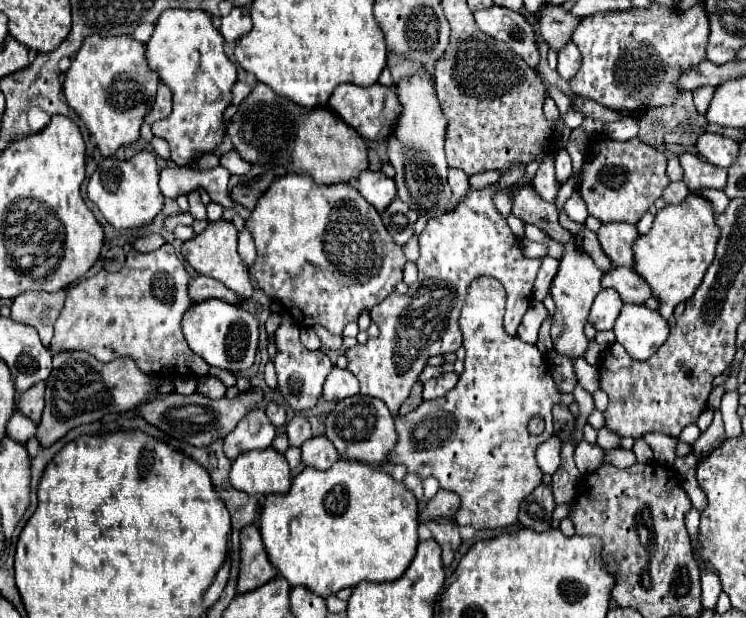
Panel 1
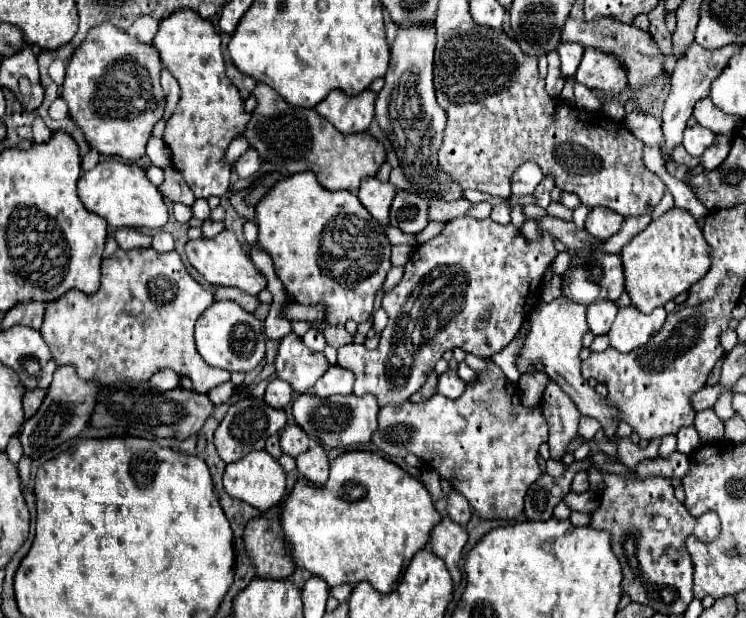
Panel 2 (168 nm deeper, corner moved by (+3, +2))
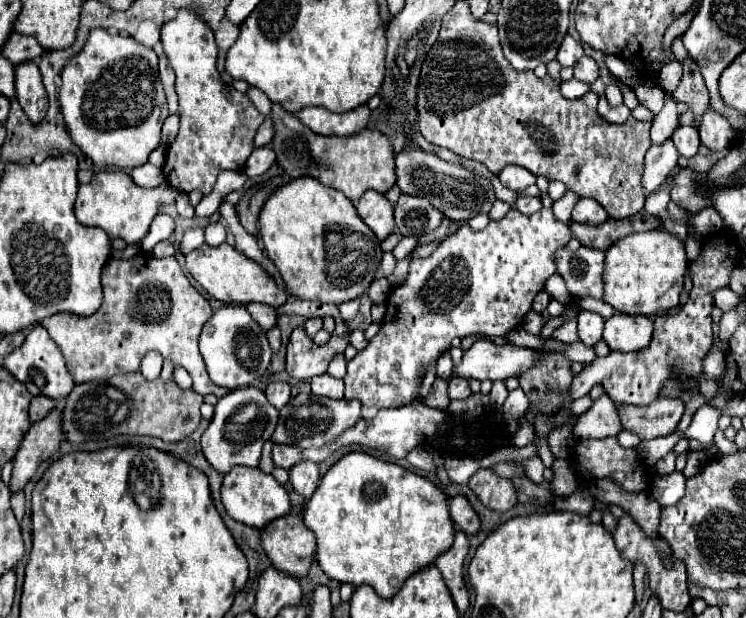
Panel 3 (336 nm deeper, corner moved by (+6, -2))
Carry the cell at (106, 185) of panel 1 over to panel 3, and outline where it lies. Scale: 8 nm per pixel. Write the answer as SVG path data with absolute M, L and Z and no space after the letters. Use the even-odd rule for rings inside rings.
M99 172L89 184L79 186L79 194L75 200L75 216L83 226L103 228L111 240L121 238L127 244L135 244L143 240L149 232L151 220L157 216L163 204L175 202L177 190L173 190L167 182L157 188L141 188L135 186L133 180L125 172Z

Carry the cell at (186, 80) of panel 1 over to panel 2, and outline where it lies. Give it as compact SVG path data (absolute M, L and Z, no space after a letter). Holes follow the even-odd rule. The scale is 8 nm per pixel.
M176 10L168 16L168 26L176 38L164 38L164 50L158 50L162 64L178 78L180 104L166 122L162 140L172 152L174 168L184 176L196 198L222 196L230 186L230 166L222 162L226 146L234 134L240 134L248 122L244 100L238 88L226 78L226 64L220 50L220 34L212 22L194 10Z

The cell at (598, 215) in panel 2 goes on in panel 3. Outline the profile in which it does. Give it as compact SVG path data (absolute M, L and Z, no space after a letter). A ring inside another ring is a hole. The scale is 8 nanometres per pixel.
M579 198L579 202L575 204L573 212L571 212L571 220L573 222L581 222L581 224L591 224L591 226L599 226L607 220L605 208L593 200L593 198Z

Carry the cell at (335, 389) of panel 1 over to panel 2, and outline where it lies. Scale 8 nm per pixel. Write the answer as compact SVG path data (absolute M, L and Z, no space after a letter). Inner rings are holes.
M330 366L326 374L316 382L316 396L328 398L334 394L350 394L354 388L354 374L342 366Z

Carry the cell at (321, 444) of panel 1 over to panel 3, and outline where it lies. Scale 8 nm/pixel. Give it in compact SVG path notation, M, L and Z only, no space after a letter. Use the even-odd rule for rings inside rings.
M299 462L289 470L289 482L297 494L303 498L311 498L311 494L319 486L319 466L315 462Z

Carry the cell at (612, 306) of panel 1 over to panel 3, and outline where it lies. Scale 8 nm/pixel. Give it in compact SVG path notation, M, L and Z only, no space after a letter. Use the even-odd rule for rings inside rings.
M583 310L583 312L579 312L577 322L579 322L579 340L587 346L595 346L601 340L605 318L597 312Z

